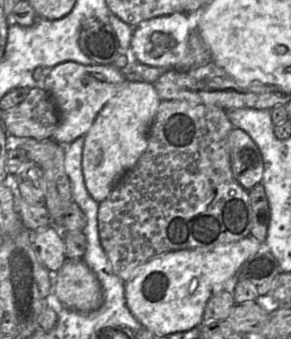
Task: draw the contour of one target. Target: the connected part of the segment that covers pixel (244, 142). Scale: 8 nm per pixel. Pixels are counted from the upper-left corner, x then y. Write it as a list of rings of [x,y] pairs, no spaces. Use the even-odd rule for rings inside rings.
[[[234,128],[229,135],[229,152],[234,178],[246,190],[262,182],[264,162],[261,151],[243,130]]]

